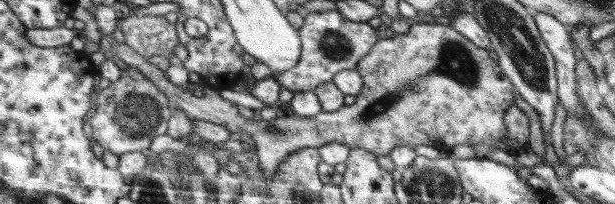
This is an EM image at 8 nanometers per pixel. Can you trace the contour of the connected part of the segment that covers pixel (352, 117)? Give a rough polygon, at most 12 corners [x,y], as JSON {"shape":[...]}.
{"shape":[[451,26],[388,34],[361,59],[353,105],[246,119],[115,51],[191,117],[256,143],[265,183],[333,142],[509,149],[513,81]]}

